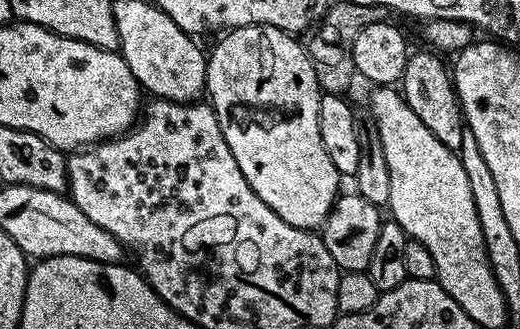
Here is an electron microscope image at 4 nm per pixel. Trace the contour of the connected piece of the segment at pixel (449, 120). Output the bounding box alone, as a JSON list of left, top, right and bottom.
[399,51,466,150]

